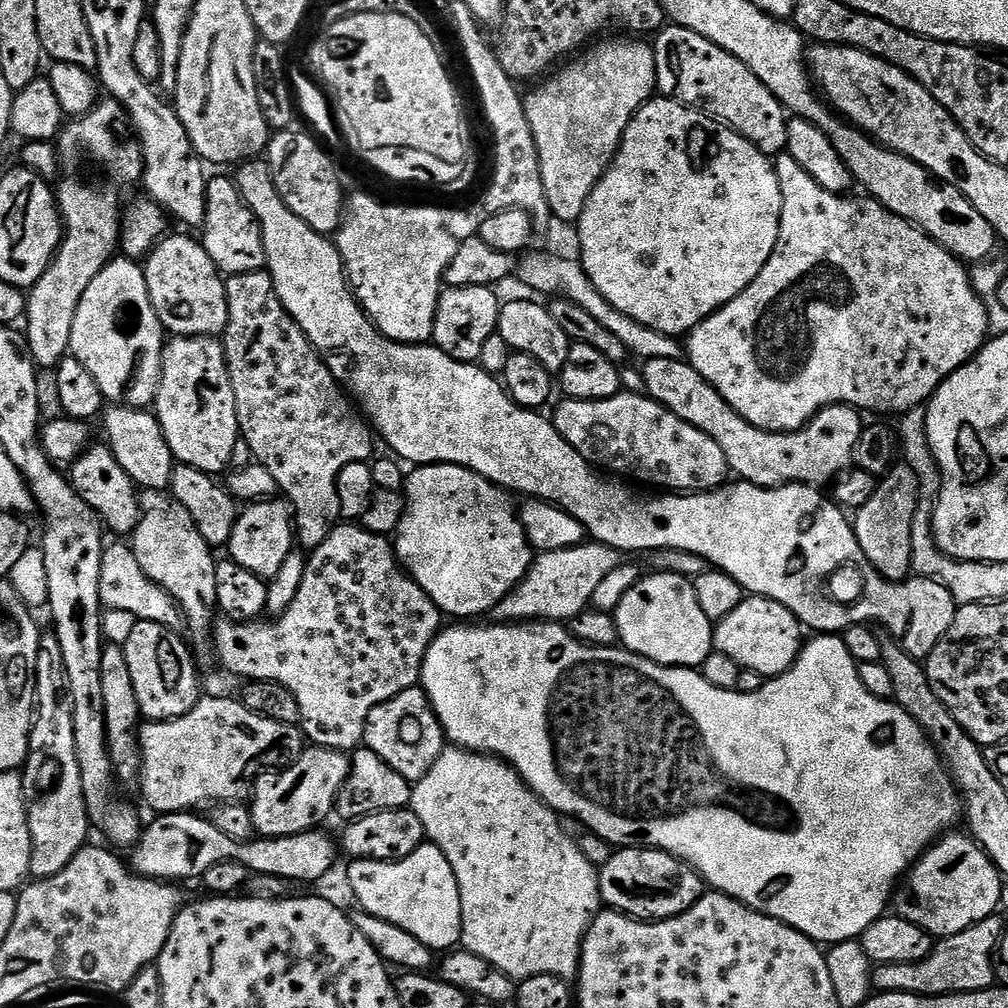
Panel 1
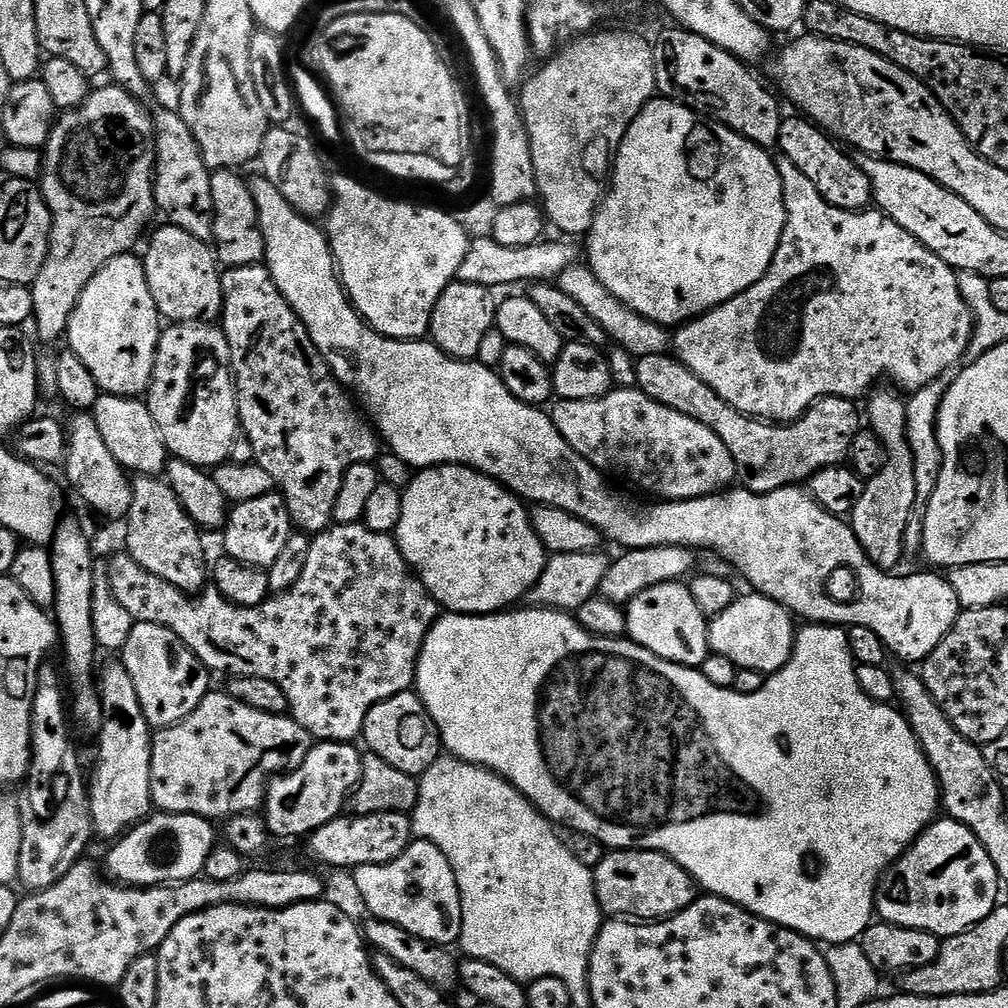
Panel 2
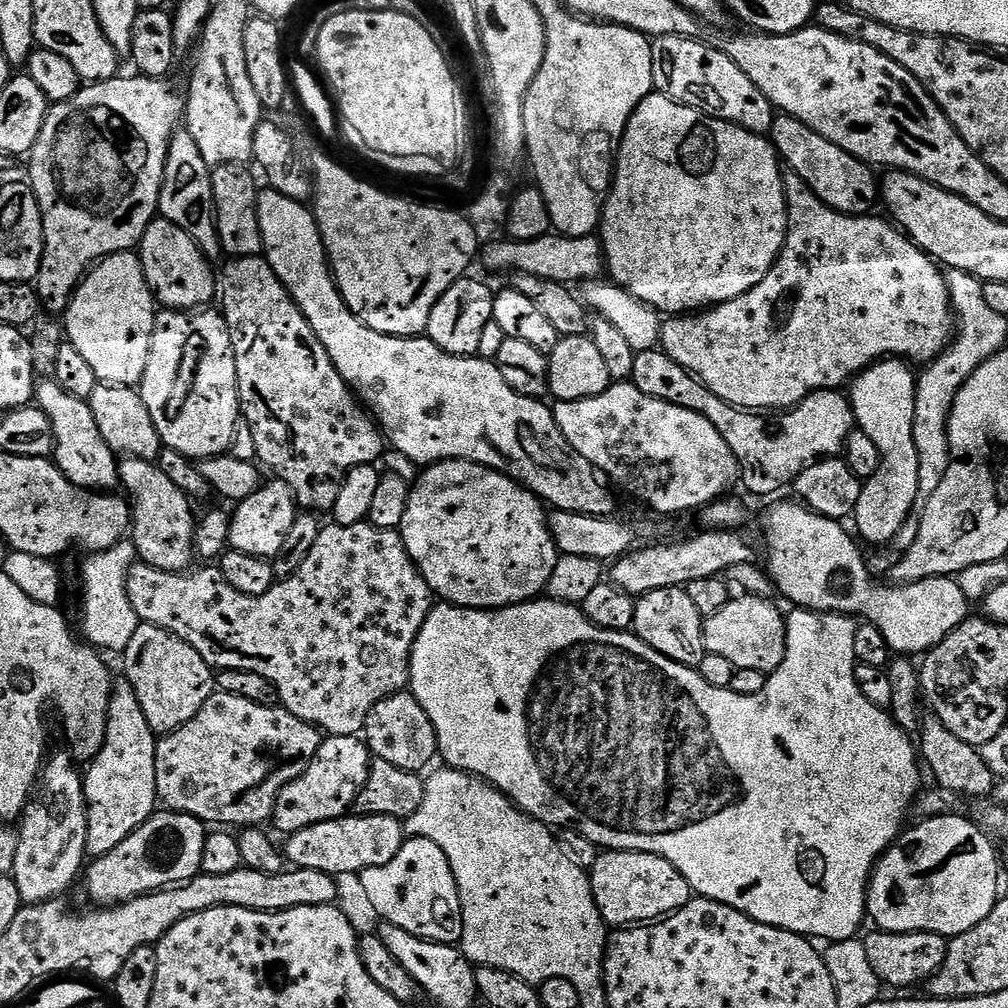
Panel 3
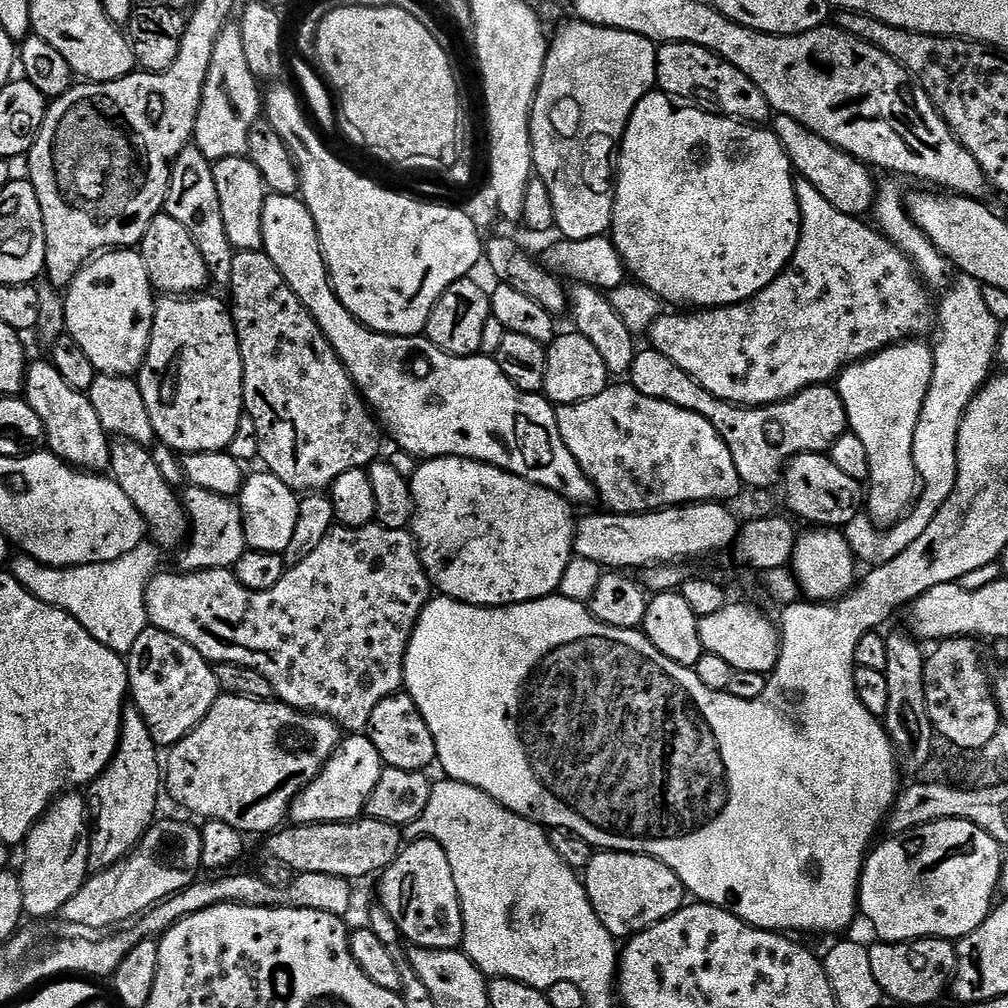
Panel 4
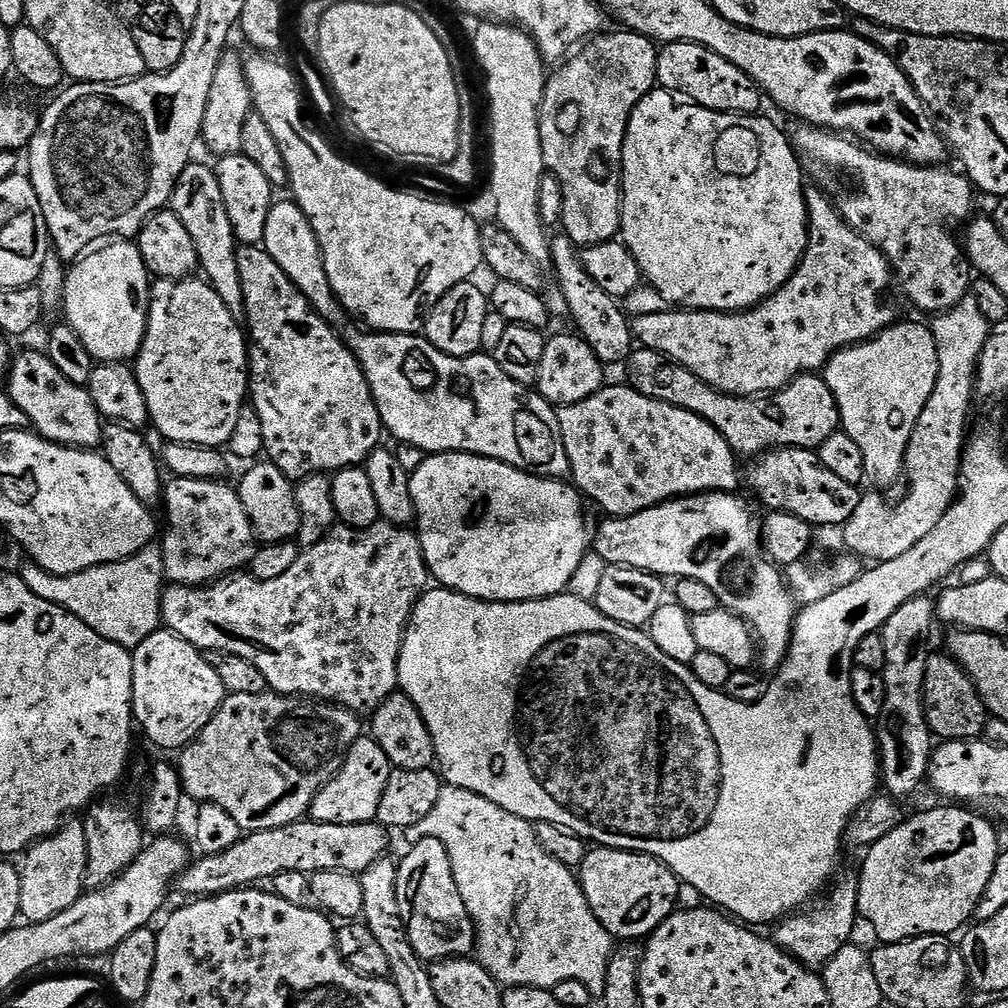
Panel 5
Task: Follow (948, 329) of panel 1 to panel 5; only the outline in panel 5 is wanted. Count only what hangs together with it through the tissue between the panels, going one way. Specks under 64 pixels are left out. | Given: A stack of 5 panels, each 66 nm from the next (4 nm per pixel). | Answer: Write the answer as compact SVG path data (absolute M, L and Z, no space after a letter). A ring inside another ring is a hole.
M812 186L805 187L804 201L808 207L808 245L799 266L794 270L794 274L781 288L772 293L772 295L767 296L761 304L756 305L754 308L748 308L744 312L669 310L662 314L637 316L631 321L632 335L635 343L639 347L649 348L660 353L661 357L671 360L674 364L680 364L686 370L693 372L698 378L702 378L702 382L706 382L711 388L716 388L720 392L725 392L727 396L762 396L774 393L780 388L785 388L796 376L819 373L836 352L840 352L844 348L851 348L854 344L863 344L865 340L872 339L883 328L887 328L889 324L893 323L894 316L892 316L891 310L884 305L884 291L887 290L888 284L890 288L894 280L892 270L888 267L888 260L870 242L866 242L866 238L859 236L844 221L844 217L840 215L837 205L835 203L831 204L818 189L812 188Z

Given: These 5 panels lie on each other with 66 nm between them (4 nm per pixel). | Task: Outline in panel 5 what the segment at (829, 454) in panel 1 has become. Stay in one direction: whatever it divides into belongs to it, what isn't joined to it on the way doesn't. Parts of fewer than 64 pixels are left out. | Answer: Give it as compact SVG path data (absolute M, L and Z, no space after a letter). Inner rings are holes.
M637 347L626 361L628 368L627 387L646 394L658 402L678 406L698 414L732 447L737 457L759 457L777 448L819 449L830 434L841 431L838 402L824 381L823 375L805 374L796 376L785 388L762 396L727 396L716 388L711 388L702 378L680 364L674 364L660 353L649 348Z

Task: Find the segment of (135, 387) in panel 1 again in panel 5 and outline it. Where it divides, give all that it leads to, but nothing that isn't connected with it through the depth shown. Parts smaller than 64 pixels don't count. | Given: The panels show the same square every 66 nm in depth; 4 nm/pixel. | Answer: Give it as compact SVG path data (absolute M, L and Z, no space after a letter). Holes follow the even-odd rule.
M120 238L89 251L67 269L62 316L74 334L82 338L82 346L86 346L93 361L132 362L146 334L149 295L150 273L142 262L139 243Z

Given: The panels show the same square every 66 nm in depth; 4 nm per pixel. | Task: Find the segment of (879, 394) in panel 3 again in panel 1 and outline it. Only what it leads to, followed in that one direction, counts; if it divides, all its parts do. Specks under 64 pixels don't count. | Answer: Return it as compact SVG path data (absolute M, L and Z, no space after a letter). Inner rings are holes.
M897 462L885 476L879 477L876 492L866 506L862 506L855 513L854 527L856 537L870 562L887 580L903 580L909 575L912 566L912 517L918 511L918 476L910 465Z

